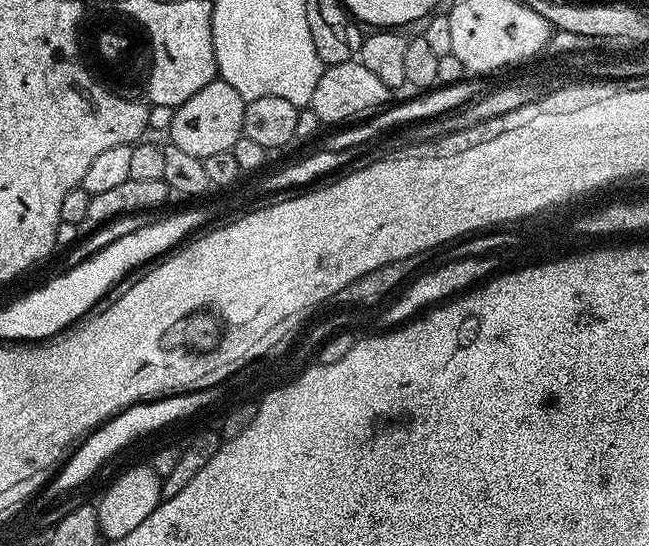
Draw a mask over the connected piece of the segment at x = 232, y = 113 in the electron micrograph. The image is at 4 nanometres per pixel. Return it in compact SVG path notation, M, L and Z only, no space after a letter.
M222 79L211 80L194 98L186 98L171 113L172 137L170 143L178 146L185 154L194 154L199 160L210 158L210 154L231 152L232 147L240 141L244 131L242 118L244 117L245 100L234 86L230 86Z

